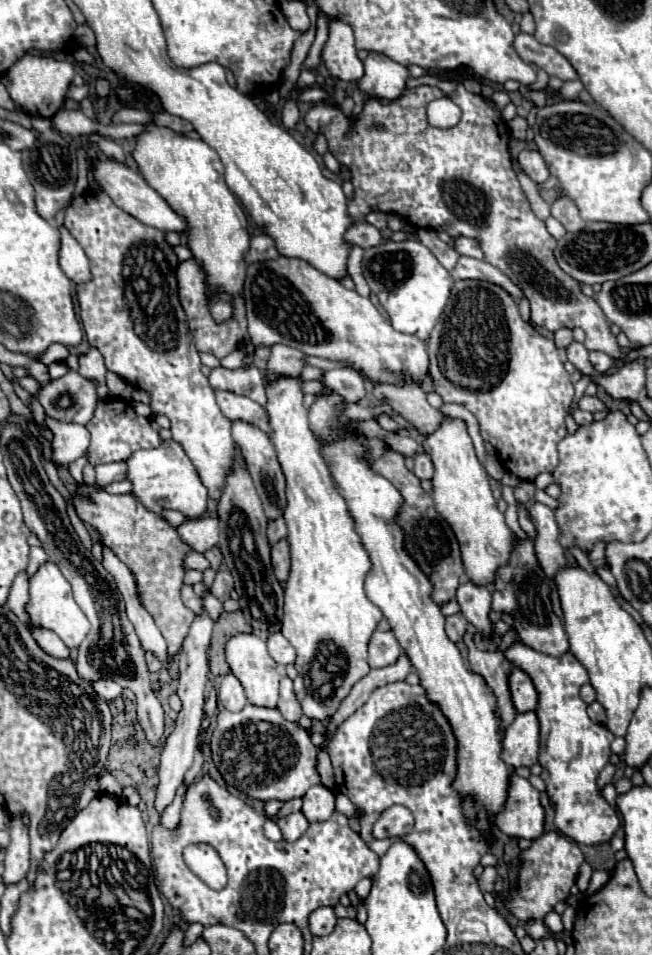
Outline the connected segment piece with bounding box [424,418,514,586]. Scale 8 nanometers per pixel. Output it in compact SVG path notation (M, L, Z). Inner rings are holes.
M456 418L444 420L442 426L424 440L424 450L436 468L432 478L434 506L458 538L468 580L488 586L490 580L494 580L494 572L498 572L498 564L506 564L506 560L510 560L510 540L514 540L514 534L506 526L504 514L496 508L488 474L476 458L466 424Z

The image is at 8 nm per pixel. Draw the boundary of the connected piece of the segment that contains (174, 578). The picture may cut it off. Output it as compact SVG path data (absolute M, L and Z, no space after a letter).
M90 486L78 488L78 498L76 498L76 514L80 520L96 528L100 538L106 542L108 548L116 552L116 556L134 572L136 584L138 584L138 596L142 606L150 612L154 618L156 626L168 640L168 652L170 658L166 662L158 660L152 652L146 652L146 662L152 672L168 668L172 662L172 656L178 652L182 646L182 640L186 638L186 632L194 620L194 612L184 606L180 598L180 590L184 586L184 568L182 560L192 548L180 538L174 526L166 522L156 512L150 512L144 504L140 504L134 496L112 496L102 490L94 490Z

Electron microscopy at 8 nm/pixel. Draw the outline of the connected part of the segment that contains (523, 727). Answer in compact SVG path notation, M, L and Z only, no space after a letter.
M536 712L518 714L516 720L506 728L502 740L502 760L512 766L532 766L538 762L540 748L540 726Z

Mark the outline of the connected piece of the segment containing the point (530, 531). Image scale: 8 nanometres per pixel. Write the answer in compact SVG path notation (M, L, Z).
M520 504L518 508L519 508L519 515L518 515L519 524L521 528L527 533L527 535L534 540L536 537L536 530L528 516L528 510L526 506L523 504Z

